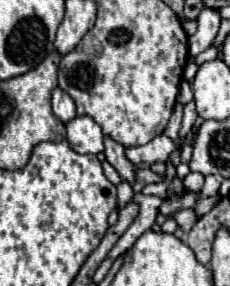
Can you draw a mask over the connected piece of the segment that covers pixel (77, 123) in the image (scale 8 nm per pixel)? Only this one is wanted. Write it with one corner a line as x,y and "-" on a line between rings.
88,115
74,117
72,121
68,121
66,133
68,133
66,139
68,139
70,147
76,153
94,153
96,155
96,153
100,153
104,149
102,129

